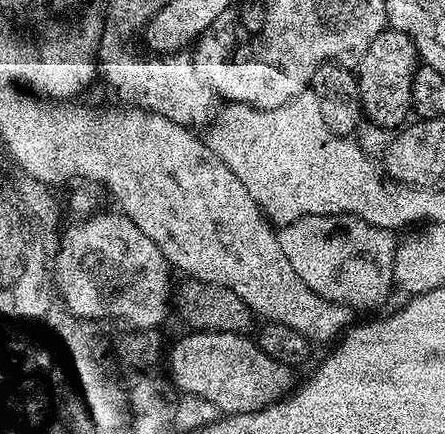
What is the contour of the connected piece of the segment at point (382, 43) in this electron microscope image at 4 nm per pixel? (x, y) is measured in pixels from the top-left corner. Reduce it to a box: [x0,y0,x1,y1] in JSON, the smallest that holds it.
[355,26,418,129]

